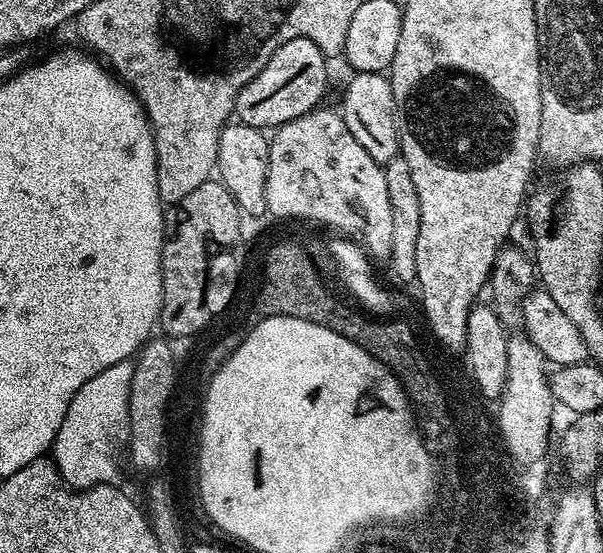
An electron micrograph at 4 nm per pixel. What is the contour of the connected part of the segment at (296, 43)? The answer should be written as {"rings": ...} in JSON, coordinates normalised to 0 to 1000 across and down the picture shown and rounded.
{"rings":[[[484,69],[484,76],[471,76],[471,83],[444,105],[438,127],[398,163],[393,215],[420,231],[459,235],[493,210],[521,201],[536,186],[534,172],[541,166],[541,116],[544,105],[524,76],[511,69]]]}

